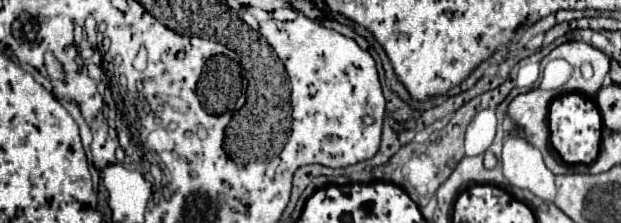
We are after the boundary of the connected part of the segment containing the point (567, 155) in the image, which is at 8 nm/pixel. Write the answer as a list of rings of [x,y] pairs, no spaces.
[[[576,92],[558,96],[550,106],[548,126],[550,126],[550,142],[566,164],[592,164],[596,160],[600,150],[602,118],[590,96]]]

